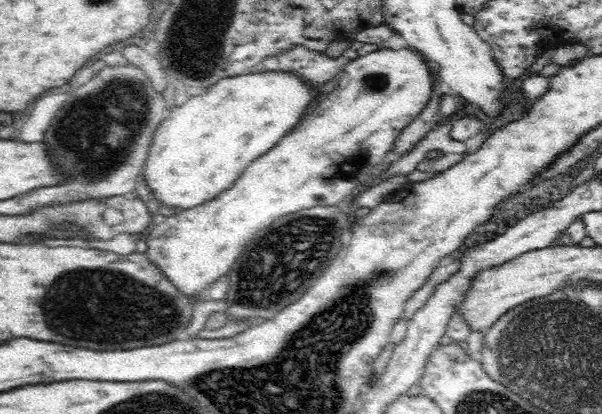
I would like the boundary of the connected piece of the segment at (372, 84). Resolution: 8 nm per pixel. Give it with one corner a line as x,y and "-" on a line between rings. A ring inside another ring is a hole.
406,47
399,50
380,48
346,64
337,88
331,90
313,108
313,112
295,126
295,130
279,138
271,150
248,163
231,188
199,206
179,210
168,217
161,216
157,228
153,228
147,238
147,258
179,292
196,298
204,294
211,283
227,276
247,242
279,218
313,206
335,206
346,200
359,185
384,168
401,130
407,128
407,124
413,122
427,106
433,90
433,77
427,63
421,52

